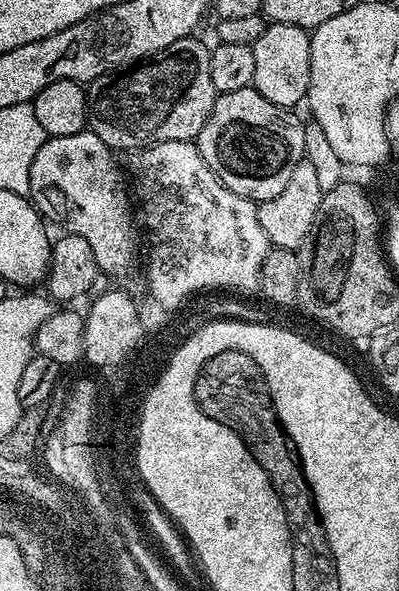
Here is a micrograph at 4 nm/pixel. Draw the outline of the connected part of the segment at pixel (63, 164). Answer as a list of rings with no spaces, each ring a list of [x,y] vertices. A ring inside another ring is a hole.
[[[85,129],[69,137],[48,137],[37,149],[29,169],[29,198],[36,211],[44,220],[60,223],[66,234],[85,237],[104,276],[123,275],[135,263],[137,219],[121,163],[115,160],[115,155],[101,137]]]

